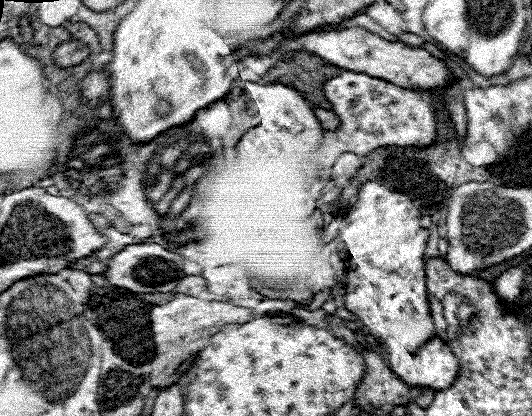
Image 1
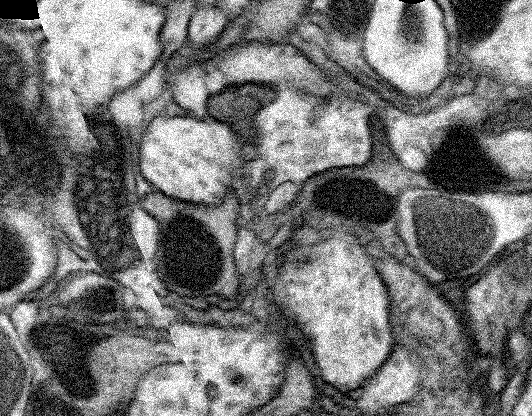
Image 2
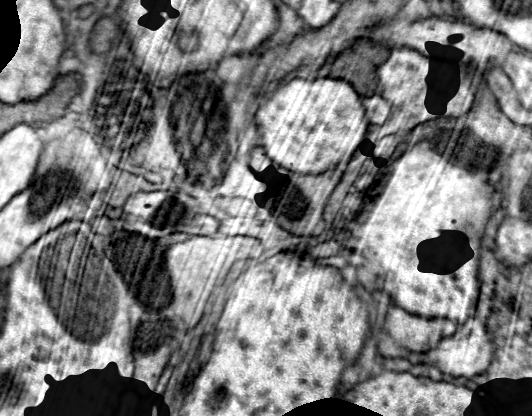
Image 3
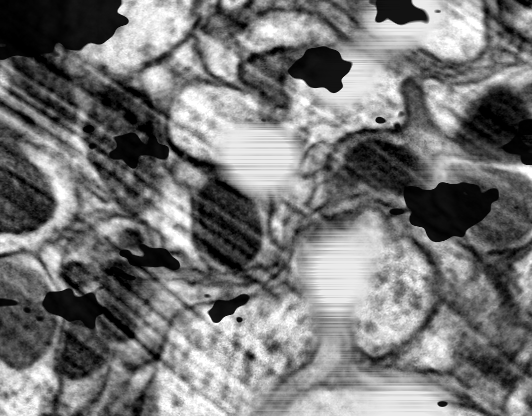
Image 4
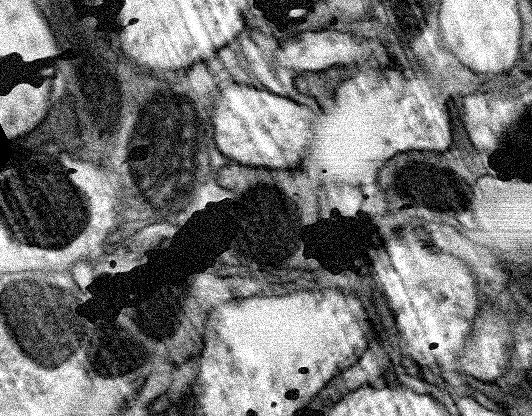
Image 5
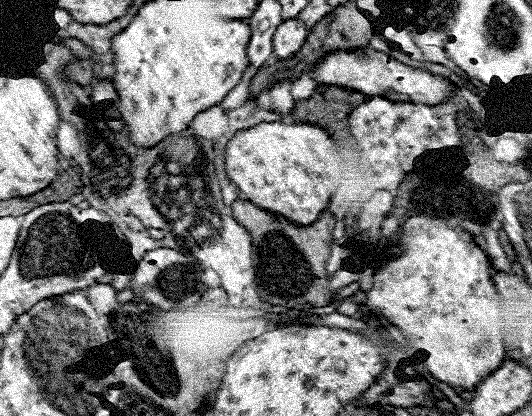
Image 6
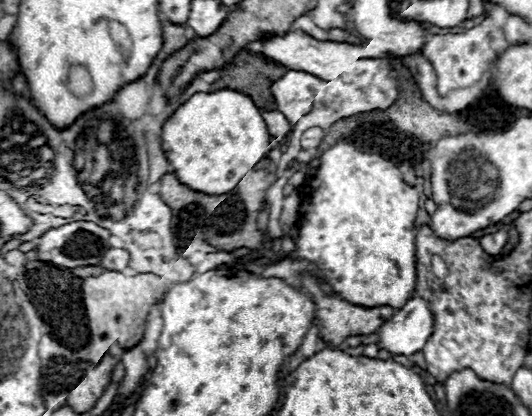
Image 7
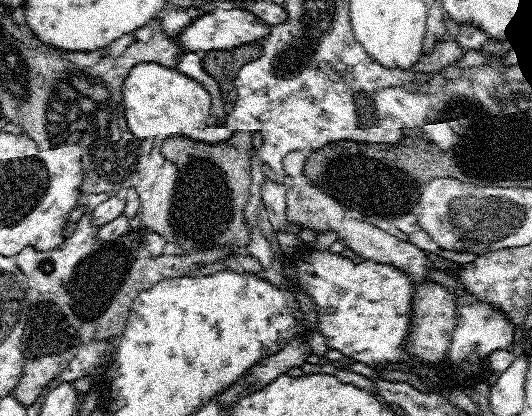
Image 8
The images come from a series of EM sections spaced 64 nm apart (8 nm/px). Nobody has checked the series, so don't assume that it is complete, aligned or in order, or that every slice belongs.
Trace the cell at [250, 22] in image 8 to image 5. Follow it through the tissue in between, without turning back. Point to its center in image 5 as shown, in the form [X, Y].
[329, 48]

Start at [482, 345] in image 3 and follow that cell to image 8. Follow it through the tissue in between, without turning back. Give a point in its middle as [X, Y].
[432, 327]

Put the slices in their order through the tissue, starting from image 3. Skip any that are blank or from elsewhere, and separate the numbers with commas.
3, 7, 1, 6, 2, 4, 5, 8

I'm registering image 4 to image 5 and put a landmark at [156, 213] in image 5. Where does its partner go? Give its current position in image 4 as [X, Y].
[121, 203]

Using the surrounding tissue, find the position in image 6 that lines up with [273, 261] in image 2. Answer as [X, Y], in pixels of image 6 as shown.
[370, 276]

